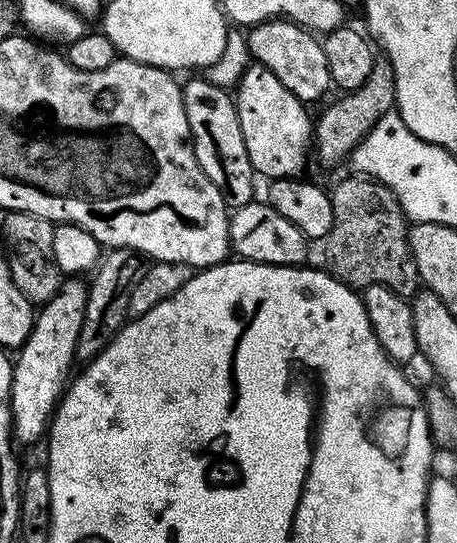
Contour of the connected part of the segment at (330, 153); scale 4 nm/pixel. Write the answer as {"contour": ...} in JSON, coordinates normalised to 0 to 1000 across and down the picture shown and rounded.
{"contour":[[[840,101],[818,107],[814,138],[788,153],[788,160],[746,173],[742,186],[731,186],[707,204],[683,230],[683,274],[713,304],[740,304],[772,284],[790,260],[823,234],[827,221],[856,206],[867,193],[867,138],[858,116]]]}

